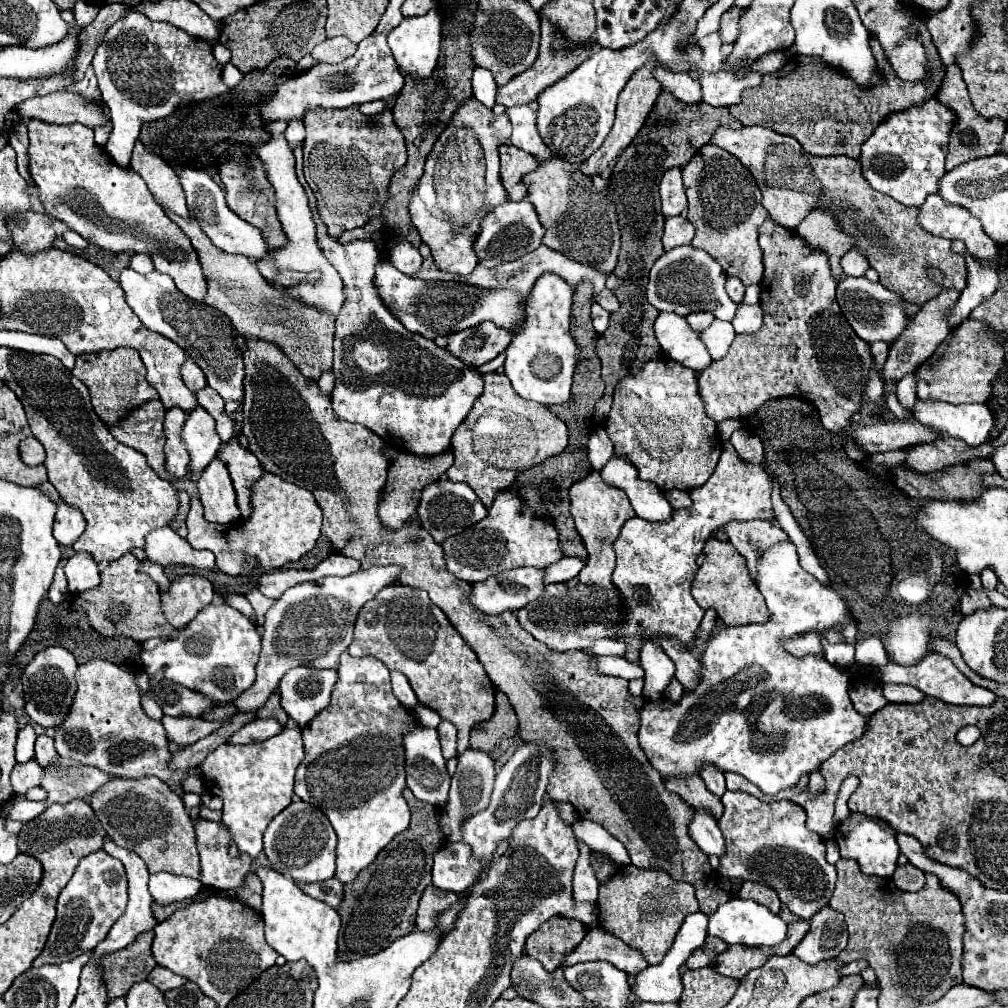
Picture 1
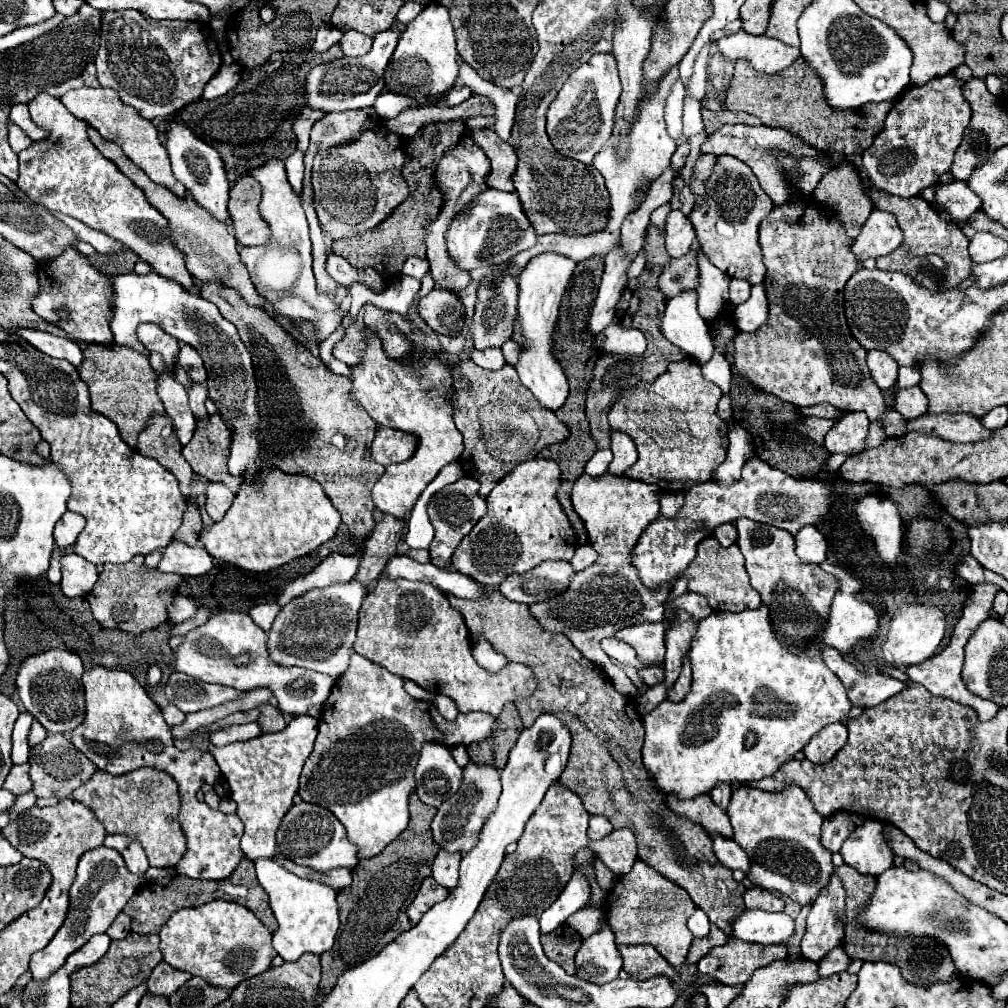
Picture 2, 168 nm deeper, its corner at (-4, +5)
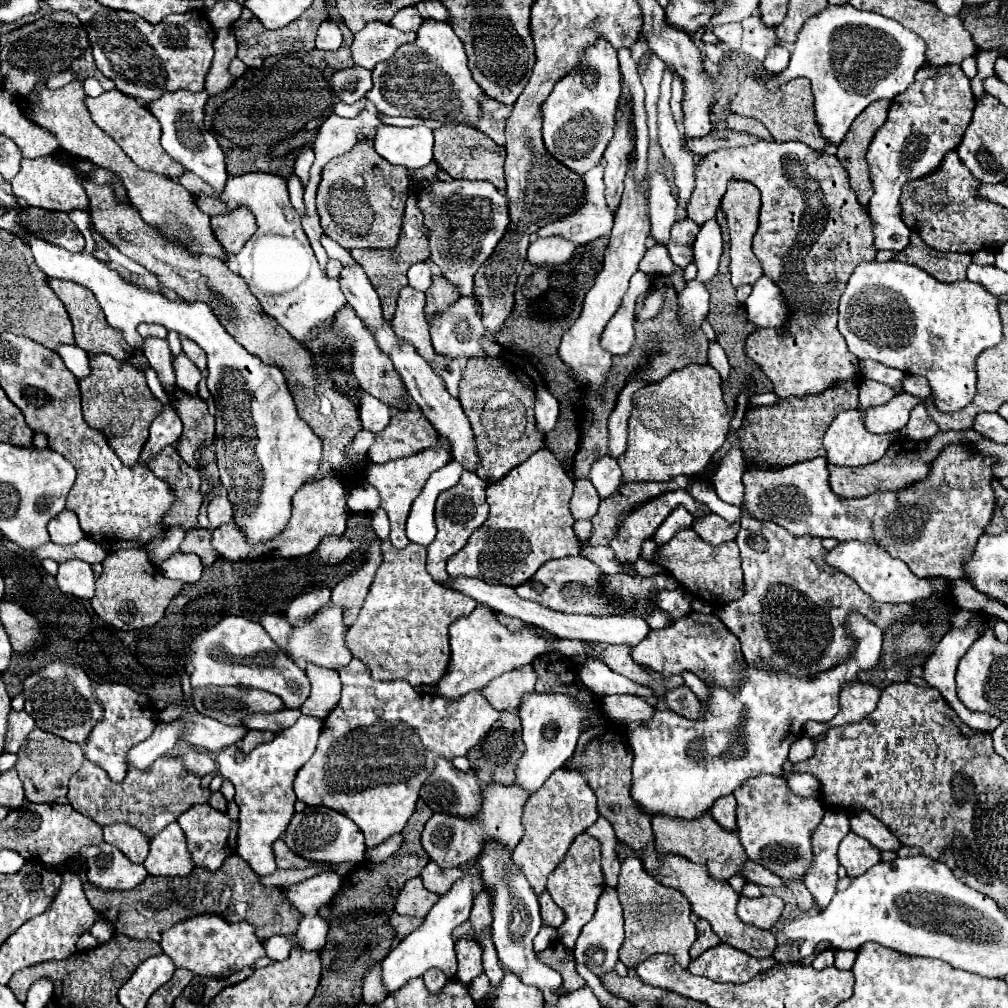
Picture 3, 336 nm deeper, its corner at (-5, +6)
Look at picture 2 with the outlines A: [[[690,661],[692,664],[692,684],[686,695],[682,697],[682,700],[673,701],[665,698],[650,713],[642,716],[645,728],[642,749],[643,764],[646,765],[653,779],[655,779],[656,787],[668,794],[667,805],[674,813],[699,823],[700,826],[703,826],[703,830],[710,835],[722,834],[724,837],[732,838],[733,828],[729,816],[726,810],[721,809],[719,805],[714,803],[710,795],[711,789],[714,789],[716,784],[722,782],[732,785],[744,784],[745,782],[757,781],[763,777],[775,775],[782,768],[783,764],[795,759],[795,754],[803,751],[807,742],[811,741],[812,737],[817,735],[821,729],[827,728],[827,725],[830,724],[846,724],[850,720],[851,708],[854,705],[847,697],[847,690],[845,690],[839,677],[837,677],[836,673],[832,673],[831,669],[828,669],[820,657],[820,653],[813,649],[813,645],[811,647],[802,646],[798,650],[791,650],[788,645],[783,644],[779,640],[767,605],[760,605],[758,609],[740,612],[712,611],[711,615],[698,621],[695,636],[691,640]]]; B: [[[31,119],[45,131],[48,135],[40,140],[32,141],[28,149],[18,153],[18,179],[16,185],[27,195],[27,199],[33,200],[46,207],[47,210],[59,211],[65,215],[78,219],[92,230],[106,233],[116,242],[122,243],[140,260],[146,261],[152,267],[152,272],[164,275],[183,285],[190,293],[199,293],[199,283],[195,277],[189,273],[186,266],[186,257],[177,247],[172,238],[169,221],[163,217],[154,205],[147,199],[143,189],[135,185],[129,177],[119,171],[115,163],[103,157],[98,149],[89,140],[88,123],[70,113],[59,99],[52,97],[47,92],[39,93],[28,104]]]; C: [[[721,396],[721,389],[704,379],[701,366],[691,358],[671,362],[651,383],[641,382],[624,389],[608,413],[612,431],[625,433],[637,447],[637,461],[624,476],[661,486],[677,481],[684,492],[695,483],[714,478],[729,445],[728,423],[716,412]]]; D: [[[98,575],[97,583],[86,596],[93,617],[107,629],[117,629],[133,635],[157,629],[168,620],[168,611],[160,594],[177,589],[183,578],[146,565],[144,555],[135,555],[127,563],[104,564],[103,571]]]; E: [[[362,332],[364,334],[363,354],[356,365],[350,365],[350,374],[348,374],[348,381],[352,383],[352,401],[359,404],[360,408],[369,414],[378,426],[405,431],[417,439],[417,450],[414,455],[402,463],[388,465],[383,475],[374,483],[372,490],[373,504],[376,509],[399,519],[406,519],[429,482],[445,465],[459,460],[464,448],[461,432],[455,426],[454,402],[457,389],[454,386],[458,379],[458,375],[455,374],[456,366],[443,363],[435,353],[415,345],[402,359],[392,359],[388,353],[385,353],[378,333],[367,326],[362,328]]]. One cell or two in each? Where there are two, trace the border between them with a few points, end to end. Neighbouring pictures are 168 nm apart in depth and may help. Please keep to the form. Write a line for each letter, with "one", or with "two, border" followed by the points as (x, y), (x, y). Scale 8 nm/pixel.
A: two, border (667, 793), (674, 792), (683, 798), (692, 797), (701, 792), (709, 793)
B: one
C: one
D: one
E: one

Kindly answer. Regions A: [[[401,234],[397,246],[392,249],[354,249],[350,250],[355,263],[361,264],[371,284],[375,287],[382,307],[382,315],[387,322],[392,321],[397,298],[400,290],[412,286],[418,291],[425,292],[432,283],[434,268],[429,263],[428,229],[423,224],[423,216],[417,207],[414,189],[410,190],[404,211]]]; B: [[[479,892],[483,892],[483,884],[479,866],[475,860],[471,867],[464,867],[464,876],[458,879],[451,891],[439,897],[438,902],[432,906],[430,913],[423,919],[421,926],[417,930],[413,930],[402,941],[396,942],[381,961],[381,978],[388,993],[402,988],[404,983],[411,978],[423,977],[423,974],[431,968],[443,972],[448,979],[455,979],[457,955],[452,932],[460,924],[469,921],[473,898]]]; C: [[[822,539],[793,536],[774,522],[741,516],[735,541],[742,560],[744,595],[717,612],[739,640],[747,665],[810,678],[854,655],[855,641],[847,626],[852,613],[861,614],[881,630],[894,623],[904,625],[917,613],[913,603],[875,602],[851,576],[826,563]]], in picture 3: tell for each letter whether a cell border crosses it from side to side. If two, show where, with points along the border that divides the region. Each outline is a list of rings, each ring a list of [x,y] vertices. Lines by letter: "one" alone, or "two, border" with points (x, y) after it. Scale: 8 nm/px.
A: two, border (428, 261), (417, 261), (407, 271), (406, 276), (409, 284)
B: one
C: one

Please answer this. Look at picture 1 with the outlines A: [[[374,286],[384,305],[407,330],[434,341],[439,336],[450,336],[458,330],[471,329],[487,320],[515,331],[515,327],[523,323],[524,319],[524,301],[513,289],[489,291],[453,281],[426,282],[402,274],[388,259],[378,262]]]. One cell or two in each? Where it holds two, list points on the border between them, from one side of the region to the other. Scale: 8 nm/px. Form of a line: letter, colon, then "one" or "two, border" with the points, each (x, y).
A: one

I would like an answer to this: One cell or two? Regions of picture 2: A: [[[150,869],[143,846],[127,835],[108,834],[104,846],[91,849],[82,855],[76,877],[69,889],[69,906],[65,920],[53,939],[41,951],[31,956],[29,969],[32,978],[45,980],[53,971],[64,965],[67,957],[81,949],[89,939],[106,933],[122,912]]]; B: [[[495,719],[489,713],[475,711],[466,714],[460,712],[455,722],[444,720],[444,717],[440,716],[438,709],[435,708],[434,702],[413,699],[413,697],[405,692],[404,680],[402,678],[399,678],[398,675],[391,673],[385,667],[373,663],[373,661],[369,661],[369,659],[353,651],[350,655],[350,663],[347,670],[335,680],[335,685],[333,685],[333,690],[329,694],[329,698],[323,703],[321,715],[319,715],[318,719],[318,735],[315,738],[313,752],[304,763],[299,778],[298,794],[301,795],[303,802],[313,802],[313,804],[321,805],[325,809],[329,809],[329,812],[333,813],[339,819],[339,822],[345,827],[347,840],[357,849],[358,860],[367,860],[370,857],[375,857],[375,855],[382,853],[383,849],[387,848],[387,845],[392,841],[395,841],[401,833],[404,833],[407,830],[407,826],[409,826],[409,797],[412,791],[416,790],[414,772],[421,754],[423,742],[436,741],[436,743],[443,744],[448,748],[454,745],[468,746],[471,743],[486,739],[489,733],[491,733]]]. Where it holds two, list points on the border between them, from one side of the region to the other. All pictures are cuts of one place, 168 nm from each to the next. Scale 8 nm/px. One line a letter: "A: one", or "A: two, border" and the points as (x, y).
A: two, border (104, 846), (109, 846), (116, 850), (121, 855), (125, 866), (137, 875), (141, 882)
B: one

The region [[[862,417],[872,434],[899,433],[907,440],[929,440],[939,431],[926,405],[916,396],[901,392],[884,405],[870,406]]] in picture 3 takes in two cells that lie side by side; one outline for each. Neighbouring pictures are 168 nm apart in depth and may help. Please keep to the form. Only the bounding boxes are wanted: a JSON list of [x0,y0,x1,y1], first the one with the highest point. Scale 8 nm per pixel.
[[862,392,921,434],[898,402,938,441]]

